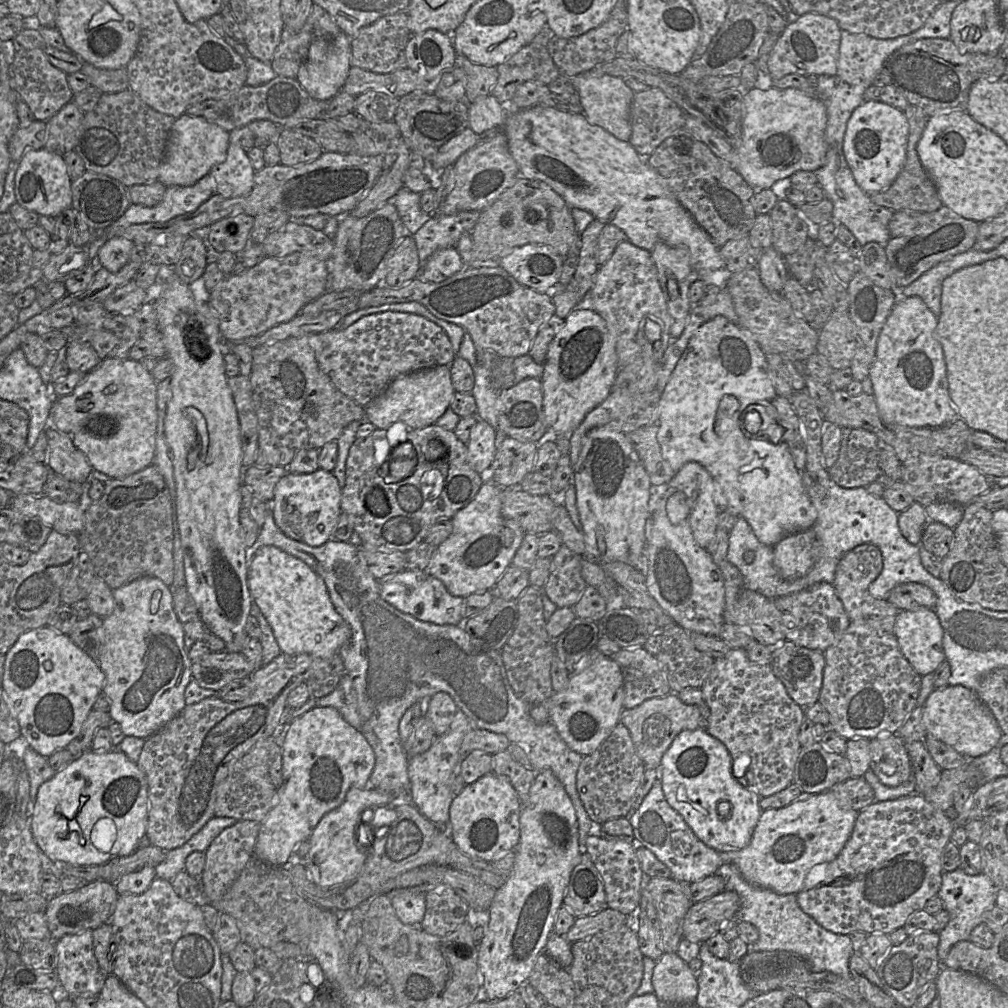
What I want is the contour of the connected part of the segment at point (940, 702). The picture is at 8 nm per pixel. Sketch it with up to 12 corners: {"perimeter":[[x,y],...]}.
{"perimeter":[[934,688],[926,734],[968,759],[1003,734],[976,692]]}

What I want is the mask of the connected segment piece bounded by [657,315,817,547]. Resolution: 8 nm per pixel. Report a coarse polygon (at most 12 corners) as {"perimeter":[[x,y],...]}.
{"perimeter":[[722,315],[691,336],[659,402],[677,472],[774,547],[817,510],[785,442],[725,395],[772,401],[766,353]]}

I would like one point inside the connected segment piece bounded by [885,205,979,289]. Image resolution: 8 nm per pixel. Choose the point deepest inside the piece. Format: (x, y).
(944, 234)

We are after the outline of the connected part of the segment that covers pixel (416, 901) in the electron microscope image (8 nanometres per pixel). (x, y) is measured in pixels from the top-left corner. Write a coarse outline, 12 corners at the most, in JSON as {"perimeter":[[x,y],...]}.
{"perimeter":[[388,893],[403,924],[419,926],[426,910],[425,893]]}

